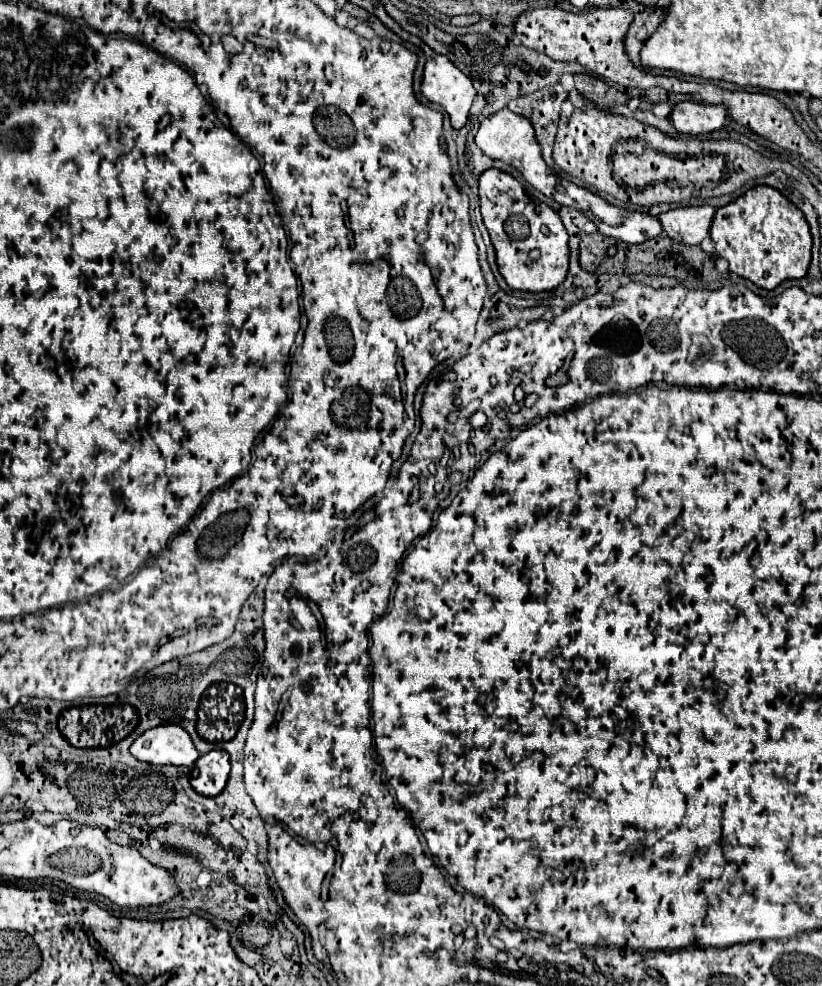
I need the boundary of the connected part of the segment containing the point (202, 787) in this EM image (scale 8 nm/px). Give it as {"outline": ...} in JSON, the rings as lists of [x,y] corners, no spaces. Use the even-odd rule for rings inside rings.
{"outline":[[[212,750],[196,760],[190,772],[192,788],[202,796],[218,796],[228,780],[230,762],[224,750]]]}

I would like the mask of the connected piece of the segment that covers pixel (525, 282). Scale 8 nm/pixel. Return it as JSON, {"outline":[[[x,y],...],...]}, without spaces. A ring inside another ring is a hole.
{"outline":[[[490,168],[480,176],[480,210],[496,250],[498,270],[510,288],[542,292],[564,282],[570,256],[568,232],[548,204],[534,204],[512,174]]]}

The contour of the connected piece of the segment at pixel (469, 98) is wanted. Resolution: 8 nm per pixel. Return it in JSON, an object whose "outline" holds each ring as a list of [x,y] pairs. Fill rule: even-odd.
{"outline":[[[422,48],[426,54],[426,68],[422,80],[422,94],[430,100],[440,104],[452,120],[452,126],[460,130],[466,120],[470,106],[476,98],[476,90],[472,80],[460,72],[446,56],[436,54],[432,48]]]}

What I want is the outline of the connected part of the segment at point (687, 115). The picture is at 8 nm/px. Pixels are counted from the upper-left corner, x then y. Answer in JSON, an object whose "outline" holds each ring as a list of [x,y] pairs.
{"outline":[[[680,102],[670,114],[670,120],[678,132],[694,136],[720,130],[726,124],[726,118],[728,108],[724,104],[700,104],[700,102]]]}

